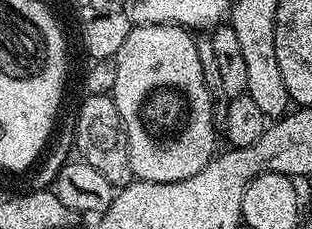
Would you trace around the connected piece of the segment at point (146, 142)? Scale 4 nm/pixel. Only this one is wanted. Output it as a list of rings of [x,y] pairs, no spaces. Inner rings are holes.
[[[143,24],[133,25],[132,31],[122,40],[122,48],[114,55],[116,64],[116,75],[114,76],[114,88],[110,92],[114,104],[118,108],[118,116],[124,125],[126,132],[126,144],[130,152],[130,168],[133,175],[142,182],[173,182],[174,180],[186,180],[186,176],[194,176],[206,168],[206,164],[213,158],[216,146],[216,130],[212,127],[214,123],[214,101],[212,94],[208,91],[208,78],[204,75],[204,62],[200,59],[200,50],[196,42],[191,38],[189,31],[183,26],[171,24]]]

